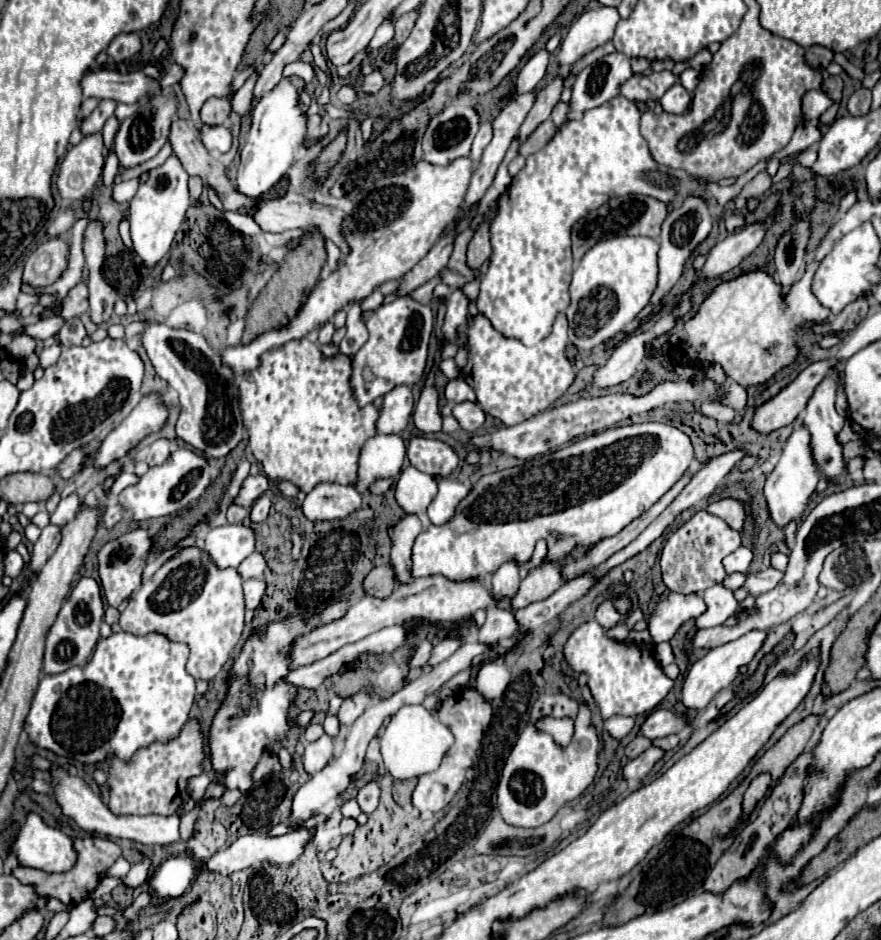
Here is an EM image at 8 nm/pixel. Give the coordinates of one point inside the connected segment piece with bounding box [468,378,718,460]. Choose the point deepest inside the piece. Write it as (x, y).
(546, 431)

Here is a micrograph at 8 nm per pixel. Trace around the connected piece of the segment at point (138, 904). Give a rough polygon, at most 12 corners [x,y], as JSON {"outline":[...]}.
{"outline":[[150,892],[134,900],[134,904],[124,910],[124,916],[134,920],[142,908],[152,902]]}

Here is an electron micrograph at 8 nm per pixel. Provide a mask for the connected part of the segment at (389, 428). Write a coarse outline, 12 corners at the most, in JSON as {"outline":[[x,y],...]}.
{"outline":[[412,388],[390,390],[380,406],[378,432],[398,434],[414,410]]}

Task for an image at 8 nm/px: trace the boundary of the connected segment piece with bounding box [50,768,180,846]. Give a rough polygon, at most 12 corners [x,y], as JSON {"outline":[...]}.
{"outline":[[58,768],[52,796],[82,830],[146,846],[180,840],[178,816],[114,814]]}

